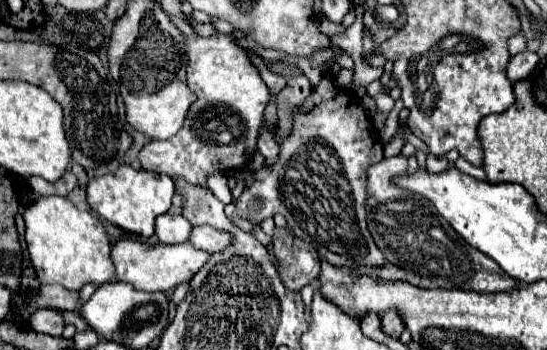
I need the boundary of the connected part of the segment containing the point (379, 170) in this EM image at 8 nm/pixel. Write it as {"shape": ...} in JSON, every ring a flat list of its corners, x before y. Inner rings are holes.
{"shape":[[403,154,393,158,383,158,365,172,367,180,367,224,369,232,383,252,385,260,407,268,409,272,419,272,435,282,435,288,459,288,475,290,481,294,505,292,519,288,519,280,507,276,495,260,471,248,449,224,435,212,435,206,421,196,409,194,391,186,391,178,407,170,407,158]]}

